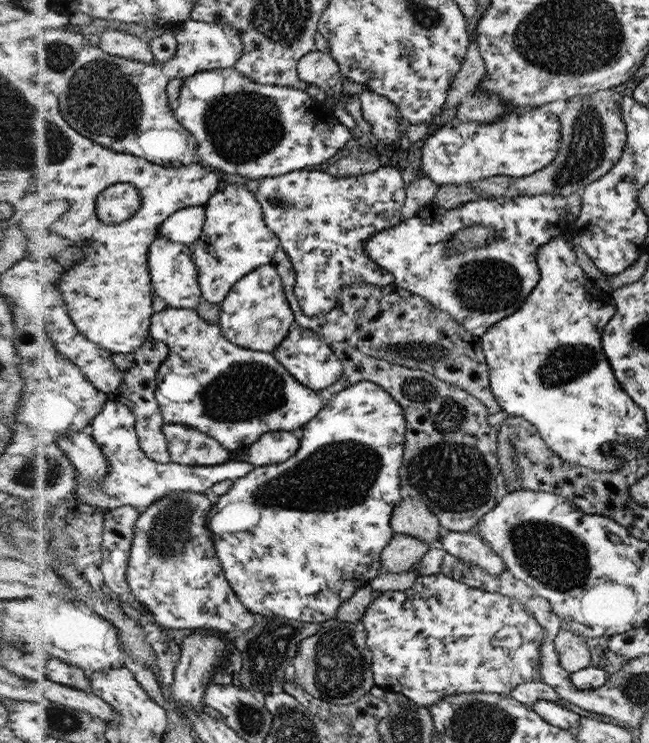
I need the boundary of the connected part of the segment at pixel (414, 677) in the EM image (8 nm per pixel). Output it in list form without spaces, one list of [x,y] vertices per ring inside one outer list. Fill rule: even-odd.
[[[434,573],[426,576],[420,575],[415,578],[412,588],[405,591],[386,591],[374,599],[367,607],[360,620],[360,626],[367,632],[366,645],[372,653],[371,670],[374,672],[375,684],[383,687],[385,691],[394,691],[404,694],[416,704],[428,707],[436,704],[444,697],[458,693],[486,693],[509,695],[524,682],[540,680],[539,666],[542,660],[542,646],[546,638],[546,632],[540,627],[538,620],[532,611],[523,605],[518,599],[510,598],[508,595],[493,593],[469,587],[467,583],[450,578],[448,575]]]

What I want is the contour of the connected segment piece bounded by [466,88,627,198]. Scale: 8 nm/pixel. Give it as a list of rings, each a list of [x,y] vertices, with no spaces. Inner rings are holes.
[[[613,88],[566,100],[566,109],[559,117],[562,121],[562,144],[559,146],[559,155],[550,165],[527,177],[488,177],[468,183],[467,187],[492,197],[510,198],[539,194],[567,197],[582,191],[591,182],[606,176],[622,157],[627,142],[626,125],[621,115],[624,95],[625,91],[619,93]]]

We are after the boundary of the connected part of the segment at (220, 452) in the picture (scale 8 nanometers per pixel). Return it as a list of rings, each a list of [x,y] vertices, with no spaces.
[[[172,423],[164,425],[163,431],[167,434],[168,442],[171,443],[171,455],[174,462],[188,466],[218,466],[232,458],[231,451],[223,443],[196,427]]]

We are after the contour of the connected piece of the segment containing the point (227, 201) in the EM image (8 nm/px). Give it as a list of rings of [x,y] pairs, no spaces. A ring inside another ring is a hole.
[[[230,183],[219,190],[206,207],[207,223],[204,234],[195,242],[193,257],[199,268],[203,298],[212,304],[221,304],[247,274],[274,264],[282,240],[267,225],[258,194],[254,194],[245,184]]]

